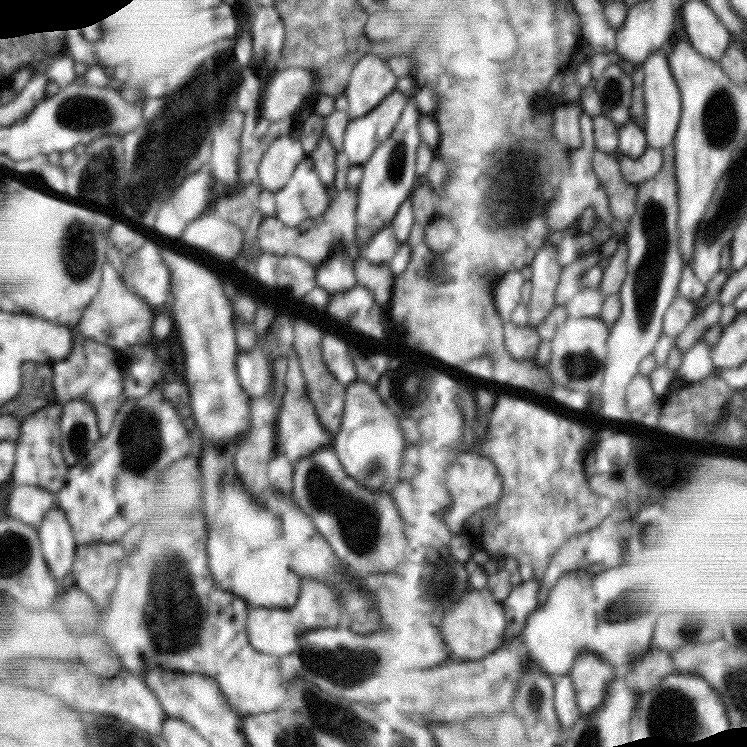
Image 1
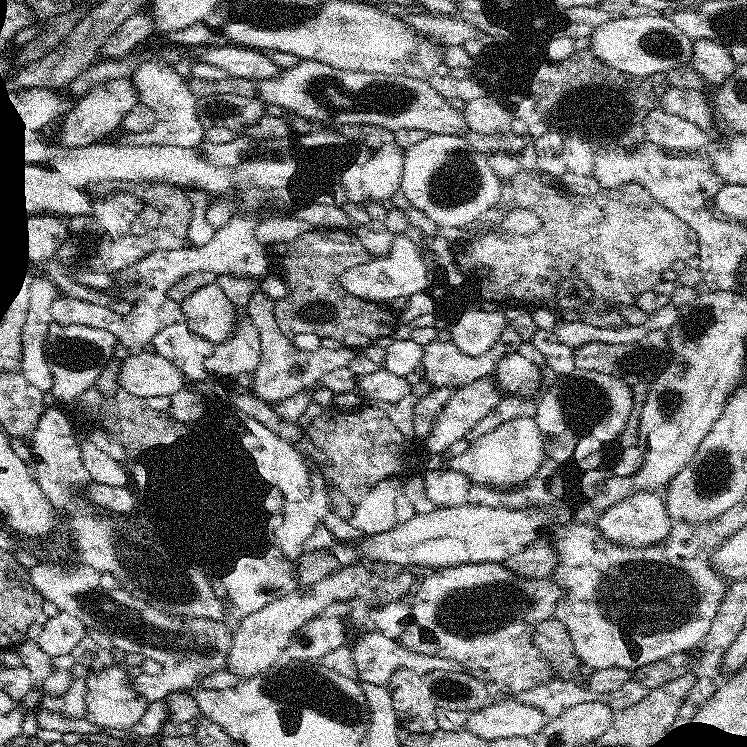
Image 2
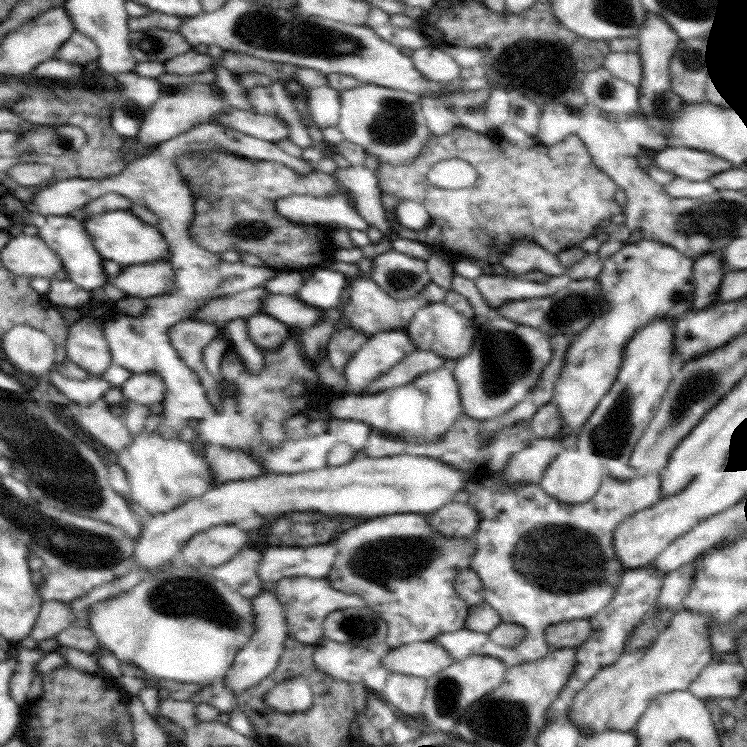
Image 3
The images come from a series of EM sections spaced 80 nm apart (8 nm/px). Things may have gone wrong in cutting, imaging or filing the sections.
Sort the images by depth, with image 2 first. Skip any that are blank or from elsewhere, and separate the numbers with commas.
2, 3, 1

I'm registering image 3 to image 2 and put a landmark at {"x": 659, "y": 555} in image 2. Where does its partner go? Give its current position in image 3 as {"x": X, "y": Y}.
{"x": 581, "y": 521}

